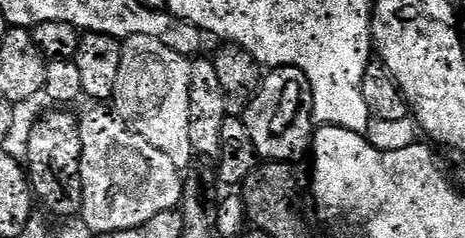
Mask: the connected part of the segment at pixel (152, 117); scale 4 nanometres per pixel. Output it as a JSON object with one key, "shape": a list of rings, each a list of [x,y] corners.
{"shape":[[[137,35],[126,40],[122,46],[121,66],[111,100],[114,112],[129,123],[131,129],[144,134],[146,146],[159,149],[161,153],[173,157],[172,163],[180,171],[186,170],[186,166],[195,157],[190,134],[190,75],[191,62],[186,56],[169,55],[169,50],[161,40]]]}

